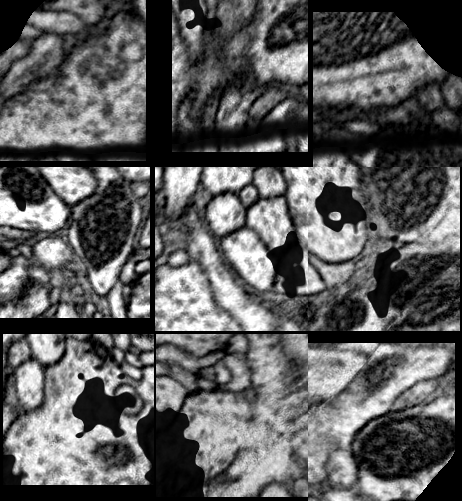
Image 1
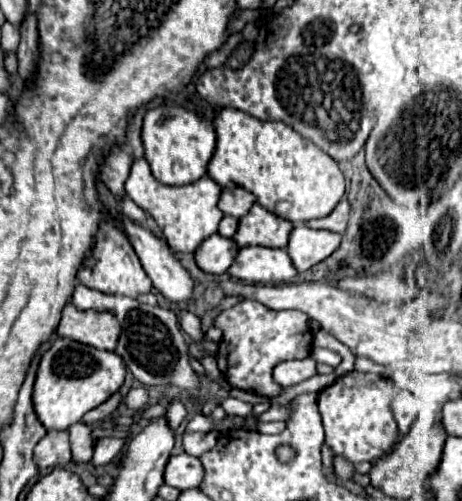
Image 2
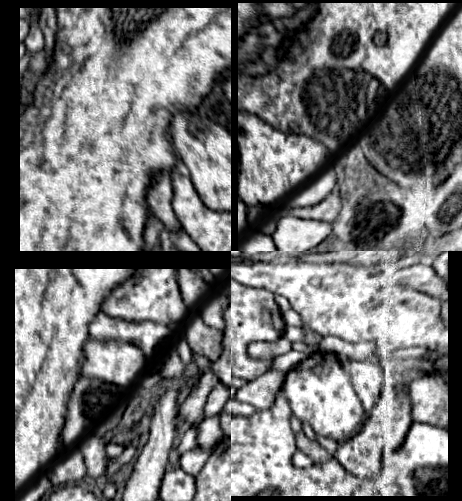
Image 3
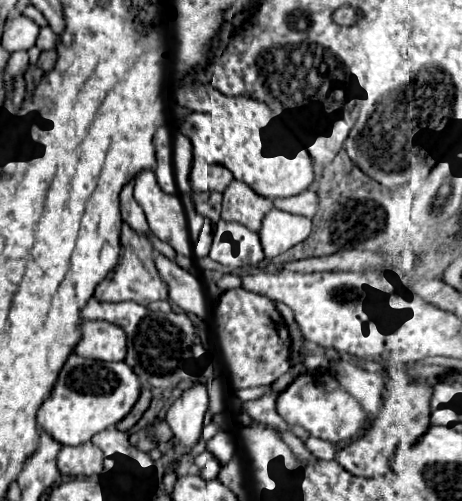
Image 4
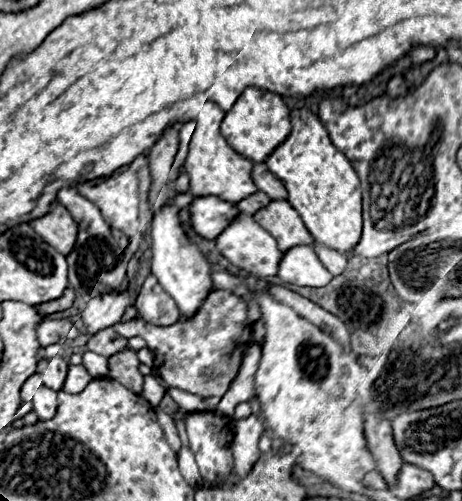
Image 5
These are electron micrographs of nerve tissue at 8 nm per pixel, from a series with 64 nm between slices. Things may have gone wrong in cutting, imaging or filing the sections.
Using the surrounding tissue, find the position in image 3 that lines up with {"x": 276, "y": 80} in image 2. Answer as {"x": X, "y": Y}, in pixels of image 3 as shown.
{"x": 302, "y": 92}

